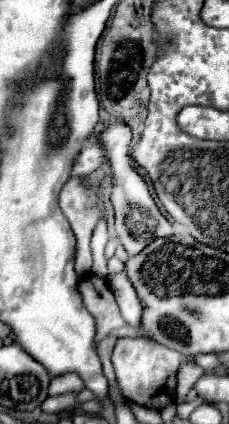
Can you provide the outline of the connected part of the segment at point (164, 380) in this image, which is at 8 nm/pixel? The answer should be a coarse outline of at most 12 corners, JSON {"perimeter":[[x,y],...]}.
{"perimeter":[[118,338],[112,364],[122,396],[150,408],[176,396],[184,354]]}

